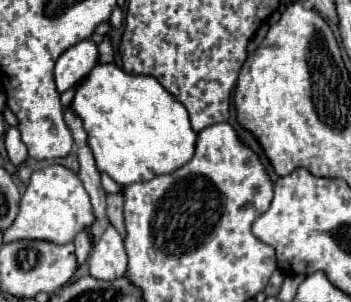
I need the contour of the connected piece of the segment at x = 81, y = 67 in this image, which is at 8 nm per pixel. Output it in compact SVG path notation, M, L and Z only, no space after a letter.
M82 40L76 46L68 48L54 66L54 82L58 94L66 92L80 78L84 78L98 62L98 50L92 40Z

